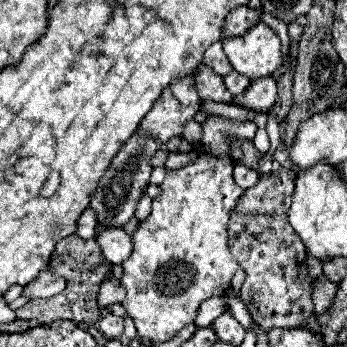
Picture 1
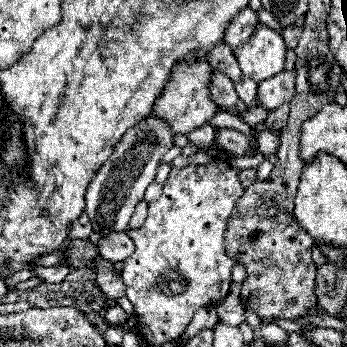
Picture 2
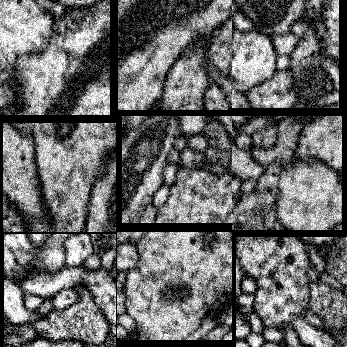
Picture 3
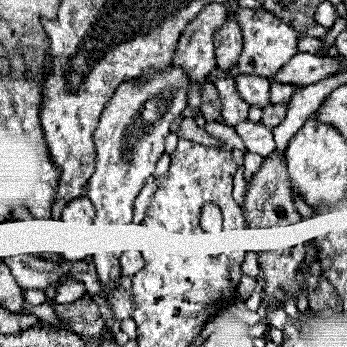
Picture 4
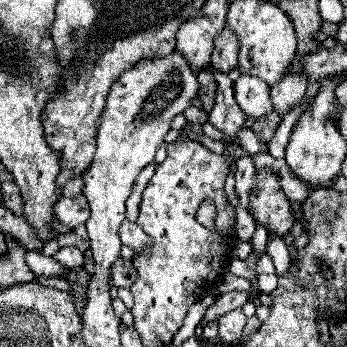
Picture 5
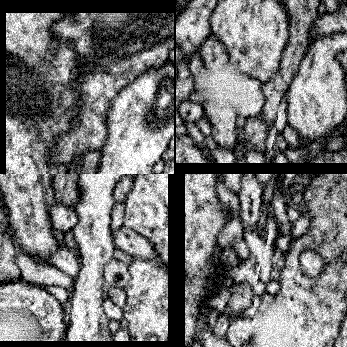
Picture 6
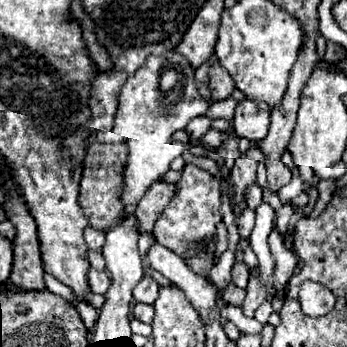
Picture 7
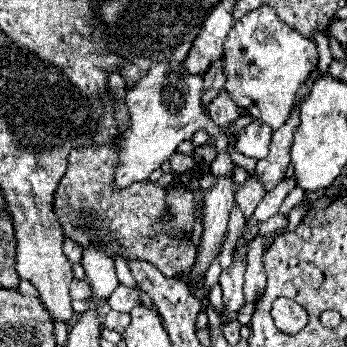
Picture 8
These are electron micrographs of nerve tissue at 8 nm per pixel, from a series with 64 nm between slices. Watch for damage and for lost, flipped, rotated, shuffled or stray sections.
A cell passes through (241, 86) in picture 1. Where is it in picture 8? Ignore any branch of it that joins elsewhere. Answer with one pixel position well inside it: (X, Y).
(255, 141)

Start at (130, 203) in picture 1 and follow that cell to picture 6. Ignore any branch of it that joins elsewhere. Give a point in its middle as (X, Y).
(157, 105)

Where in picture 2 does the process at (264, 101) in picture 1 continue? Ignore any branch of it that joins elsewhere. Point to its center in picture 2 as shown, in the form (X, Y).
(271, 93)

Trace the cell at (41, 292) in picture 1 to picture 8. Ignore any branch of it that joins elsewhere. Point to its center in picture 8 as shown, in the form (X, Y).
(80, 291)

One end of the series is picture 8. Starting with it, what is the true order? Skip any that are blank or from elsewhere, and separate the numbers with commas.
8, 7, 6, 5, 4, 3, 2, 1

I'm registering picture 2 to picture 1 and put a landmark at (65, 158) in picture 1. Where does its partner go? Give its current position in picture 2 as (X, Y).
(61, 160)

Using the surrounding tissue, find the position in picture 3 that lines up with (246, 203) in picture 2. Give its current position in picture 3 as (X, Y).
(236, 216)

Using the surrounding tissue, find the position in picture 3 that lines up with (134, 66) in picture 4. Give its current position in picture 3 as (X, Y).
(130, 90)

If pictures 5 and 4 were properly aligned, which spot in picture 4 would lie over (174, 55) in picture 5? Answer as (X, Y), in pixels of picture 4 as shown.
(176, 60)

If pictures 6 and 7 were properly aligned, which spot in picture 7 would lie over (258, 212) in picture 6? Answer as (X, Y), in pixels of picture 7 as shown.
(269, 225)

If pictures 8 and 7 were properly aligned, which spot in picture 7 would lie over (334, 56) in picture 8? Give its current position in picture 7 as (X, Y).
(330, 34)

